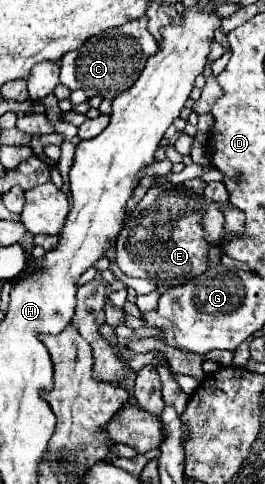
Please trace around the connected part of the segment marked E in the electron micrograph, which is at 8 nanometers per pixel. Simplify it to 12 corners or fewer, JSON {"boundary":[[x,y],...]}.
{"boundary":[[146,191],[116,241],[116,263],[166,291],[210,265],[246,229],[222,203],[224,235],[204,235],[204,195]]}

